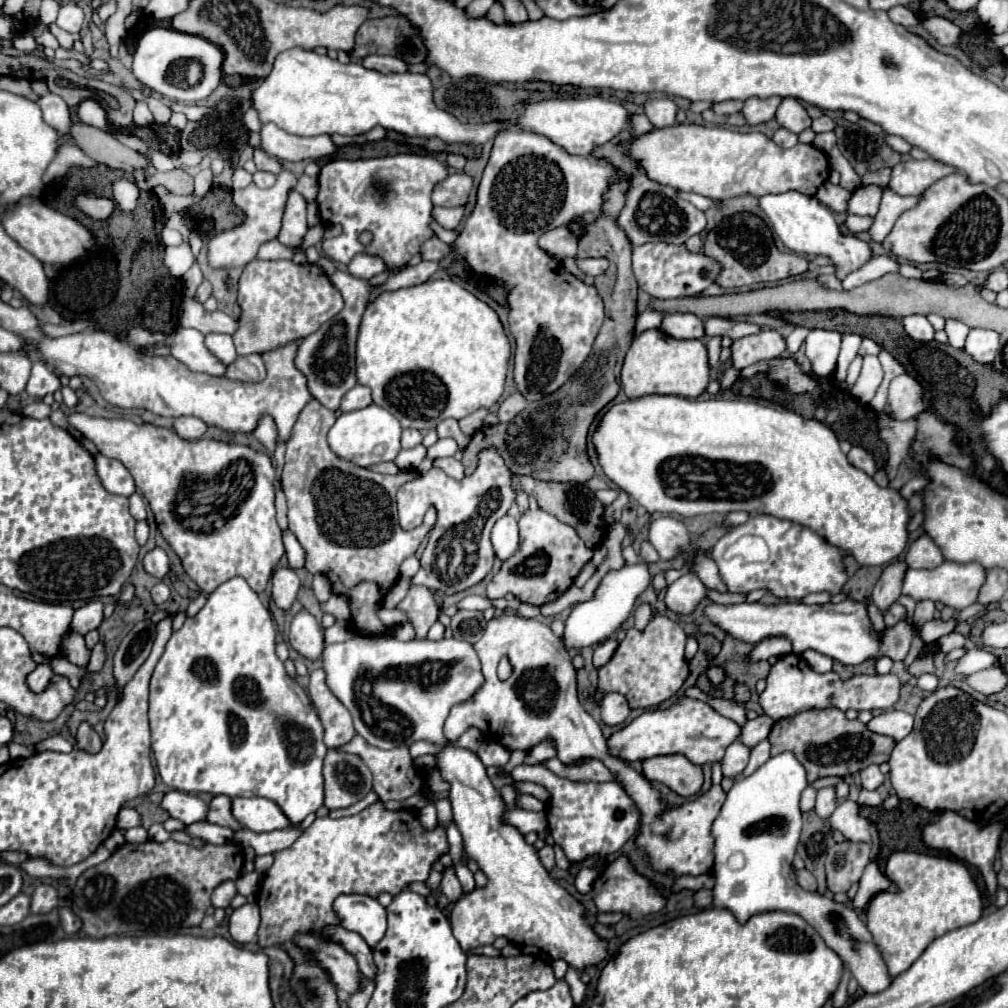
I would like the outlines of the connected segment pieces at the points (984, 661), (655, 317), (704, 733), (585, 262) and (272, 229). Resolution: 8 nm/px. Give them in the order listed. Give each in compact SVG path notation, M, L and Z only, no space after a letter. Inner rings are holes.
M967 649L965 655L961 655L961 657L957 659L955 673L957 673L961 679L965 679L965 677L969 677L969 675L981 671L981 669L991 667L995 659L997 659L997 657L995 657L993 653L989 653L989 651L985 651L985 649Z
M647 309L645 313L641 313L637 317L637 333L643 333L647 329L657 329L663 321L663 313L661 311L653 311L653 309Z
M679 697L667 709L653 709L641 713L629 725L613 733L607 739L607 747L611 755L621 757L627 763L643 761L657 755L683 755L695 765L705 765L721 761L725 749L739 737L739 733L741 727L735 721L719 715L707 703L699 699Z
M603 257L601 259L577 259L577 265L587 275L601 275L609 267L607 259L603 259Z
M283 171L277 179L277 183L271 189L259 189L253 183L245 189L233 189L233 203L245 213L245 221L239 227L233 227L231 231L223 231L207 241L207 261L215 269L231 269L231 267L245 267L251 259L255 259L257 249L265 243L277 237L281 229L281 217L285 211L287 195L295 187L297 177L291 171Z

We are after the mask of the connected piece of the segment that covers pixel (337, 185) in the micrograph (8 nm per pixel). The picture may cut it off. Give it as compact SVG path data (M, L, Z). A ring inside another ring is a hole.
M399 153L399 155L387 155L379 159L359 159L359 161L339 159L339 161L325 163L319 175L319 195L317 195L319 215L323 223L327 225L339 223L343 227L341 235L323 239L325 255L337 263L349 263L357 253L377 255L385 261L387 267L399 267L407 263L413 255L419 253L419 247L423 245L423 241L435 235L429 227L429 223L433 221L431 191L447 175L449 175L447 167L441 161L437 161L433 155L413 155L413 153ZM363 231L369 231L373 235L373 241L369 245L359 243L359 235Z

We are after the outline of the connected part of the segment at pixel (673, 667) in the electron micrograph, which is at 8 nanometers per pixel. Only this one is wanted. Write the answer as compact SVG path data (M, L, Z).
M655 615L645 631L629 629L627 637L619 643L615 655L607 665L599 669L599 689L597 699L603 693L623 693L629 701L629 707L655 707L671 699L677 689L681 689L683 679L689 675L689 663L683 657L685 651L685 631L679 623L671 621L665 615Z

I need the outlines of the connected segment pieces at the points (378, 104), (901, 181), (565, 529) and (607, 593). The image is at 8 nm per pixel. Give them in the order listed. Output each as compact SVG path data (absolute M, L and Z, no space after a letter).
M283 51L273 71L253 91L253 107L259 111L261 123L273 121L291 135L363 135L373 127L383 127L409 137L437 137L443 143L483 145L499 131L511 129L511 121L491 123L459 123L455 115L435 107L433 85L423 73L391 73L383 75L361 67L359 63L339 63L327 55L313 51Z
M931 158L925 161L901 161L893 167L889 189L893 189L897 195L921 195L927 187L931 187L931 183L951 175L953 171L953 167Z
M529 509L519 519L519 537L521 545L515 555L503 561L499 573L487 583L487 597L497 599L505 597L505 593L513 593L523 603L545 605L555 601L561 593L565 593L573 579L579 575L581 567L593 557L593 549L585 547L573 527L557 521L553 515L543 509Z
M645 561L639 563L625 563L621 569L611 569L597 585L597 589L593 591L593 597L575 605L569 613L569 617L565 619L565 631L561 637L561 643L565 649L583 649L589 645L599 645L605 639L609 639L633 613L635 609L635 601L637 597L651 585L651 571L649 565Z

